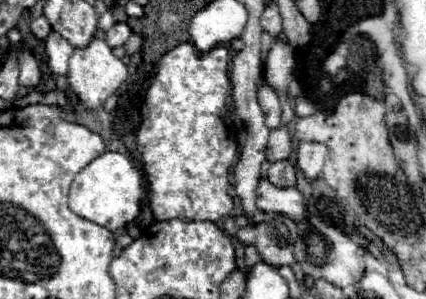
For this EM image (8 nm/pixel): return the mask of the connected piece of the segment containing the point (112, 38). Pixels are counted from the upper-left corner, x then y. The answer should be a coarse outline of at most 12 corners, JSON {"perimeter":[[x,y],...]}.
{"perimeter":[[115,22],[105,32],[105,42],[111,48],[123,46],[131,28],[127,22]]}

